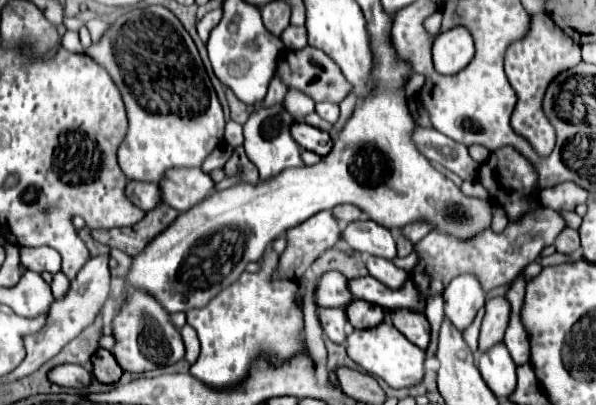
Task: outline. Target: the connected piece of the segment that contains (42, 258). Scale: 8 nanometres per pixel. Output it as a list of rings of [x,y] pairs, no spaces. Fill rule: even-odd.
[[[21,247],[19,253],[21,253],[21,265],[25,269],[42,273],[41,276],[49,285],[53,275],[61,271],[61,255],[51,247],[35,247],[35,249]]]

